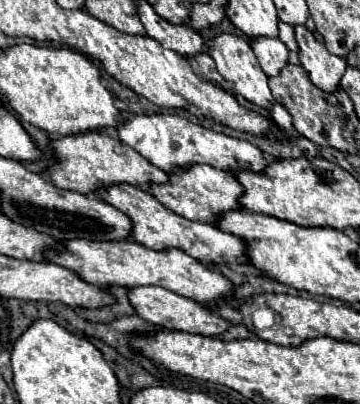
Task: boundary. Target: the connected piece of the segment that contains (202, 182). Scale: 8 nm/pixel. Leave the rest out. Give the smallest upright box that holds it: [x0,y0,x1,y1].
[149,165,245,223]

